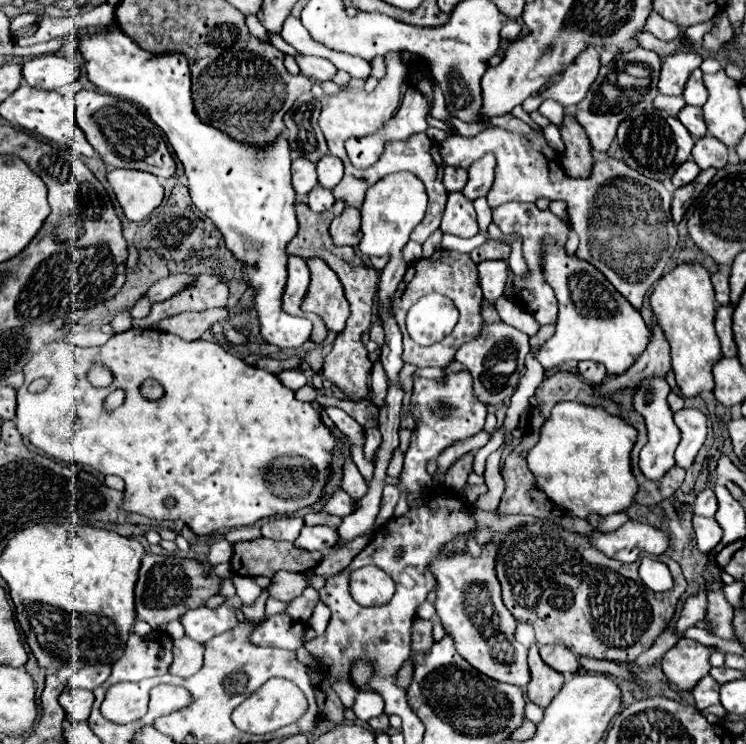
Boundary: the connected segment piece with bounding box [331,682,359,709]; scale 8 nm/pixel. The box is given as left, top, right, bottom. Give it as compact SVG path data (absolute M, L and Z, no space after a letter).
M336 682L331 685L332 689L339 695L343 705L351 709L356 695L359 693L356 687L348 682Z

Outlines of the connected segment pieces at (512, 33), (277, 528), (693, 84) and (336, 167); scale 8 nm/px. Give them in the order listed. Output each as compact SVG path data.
M508 21L508 23L504 25L504 29L500 31L500 35L502 35L502 39L512 41L512 39L516 39L516 37L520 35L520 31L522 31L520 21Z
M280 517L270 519L262 525L262 537L276 539L276 541L294 541L304 525L302 517Z
M700 69L692 71L692 75L688 77L688 83L684 87L682 97L688 105L704 105L706 103L708 93L706 93L706 87L702 83L702 71Z
M324 155L318 161L318 183L326 189L334 189L344 175L344 165L336 155Z

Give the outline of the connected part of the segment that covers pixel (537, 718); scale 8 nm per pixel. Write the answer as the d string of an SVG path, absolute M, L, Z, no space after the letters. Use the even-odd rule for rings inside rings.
M529 700L526 701L525 716L530 719L533 723L538 724L543 719L544 710L538 705L531 703Z

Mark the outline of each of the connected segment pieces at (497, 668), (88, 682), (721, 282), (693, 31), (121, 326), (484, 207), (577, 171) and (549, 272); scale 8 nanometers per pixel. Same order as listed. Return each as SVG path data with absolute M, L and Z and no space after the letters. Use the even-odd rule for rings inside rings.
M512 531L496 533L492 541L482 547L478 557L472 557L468 549L450 555L438 555L430 563L428 571L436 579L436 615L440 617L446 633L454 639L458 655L464 657L476 671L494 681L524 687L530 681L526 665L528 649L516 641L516 619L502 603L502 589L494 569L500 545L510 533Z
M86 665L74 673L74 677L68 681L68 689L90 689L94 691L100 687L110 675L110 665Z
M716 271L716 273L712 275L712 285L714 285L714 291L716 291L716 301L718 301L720 305L728 303L728 301L730 301L730 299L728 299L728 293L730 293L730 289L728 289L728 273Z
M708 21L708 23L700 23L700 25L694 25L694 27L682 29L682 31L684 31L684 35L688 35L688 41L692 41L692 45L700 45L704 33L708 33L710 29L712 29L712 21Z
M124 311L124 313L118 313L118 315L114 317L112 325L114 325L116 333L122 333L122 331L130 329L130 327L132 327L132 317L130 317L130 313L128 313L128 311Z
M476 199L476 201L474 201L474 209L476 209L476 215L478 215L480 231L484 233L484 231L486 231L486 227L490 225L490 221L492 221L492 211L490 211L490 207L488 207L486 199Z
M566 113L560 125L560 135L566 145L564 157L564 173L566 175L588 175L594 159L588 147L588 135L584 135L584 127L576 123L576 117Z
M544 239L544 275L558 299L558 323L556 323L556 333L536 353L542 367L552 369L570 359L574 361L590 359L590 361L602 363L608 375L622 375L624 371L628 371L650 343L652 333L646 327L642 315L612 287L612 283L600 271L596 271L596 267L576 257L568 257L564 247L556 247L552 239Z

